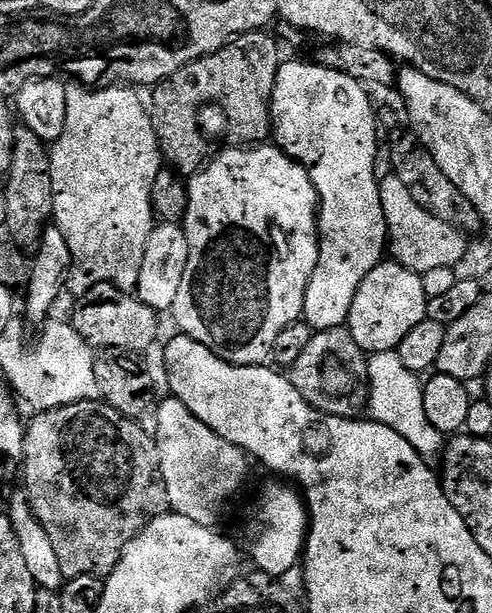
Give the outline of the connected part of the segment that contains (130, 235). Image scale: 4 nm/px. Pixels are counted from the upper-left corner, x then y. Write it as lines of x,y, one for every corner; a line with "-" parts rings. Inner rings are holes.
84,85
66,86
67,93
67,125
63,133
52,144
49,153
51,165
51,185
53,186
53,217
52,222
67,237
67,245
71,249
73,268
71,271
71,287
73,283
74,296
86,295
91,288
100,283
112,283
122,291
132,292
139,281
139,269
143,269
143,253
147,253
147,241
155,226
155,216
152,209
152,183
163,168
161,146
157,143
157,131
153,127
153,117
150,108
136,95
138,92
129,85
90,89

